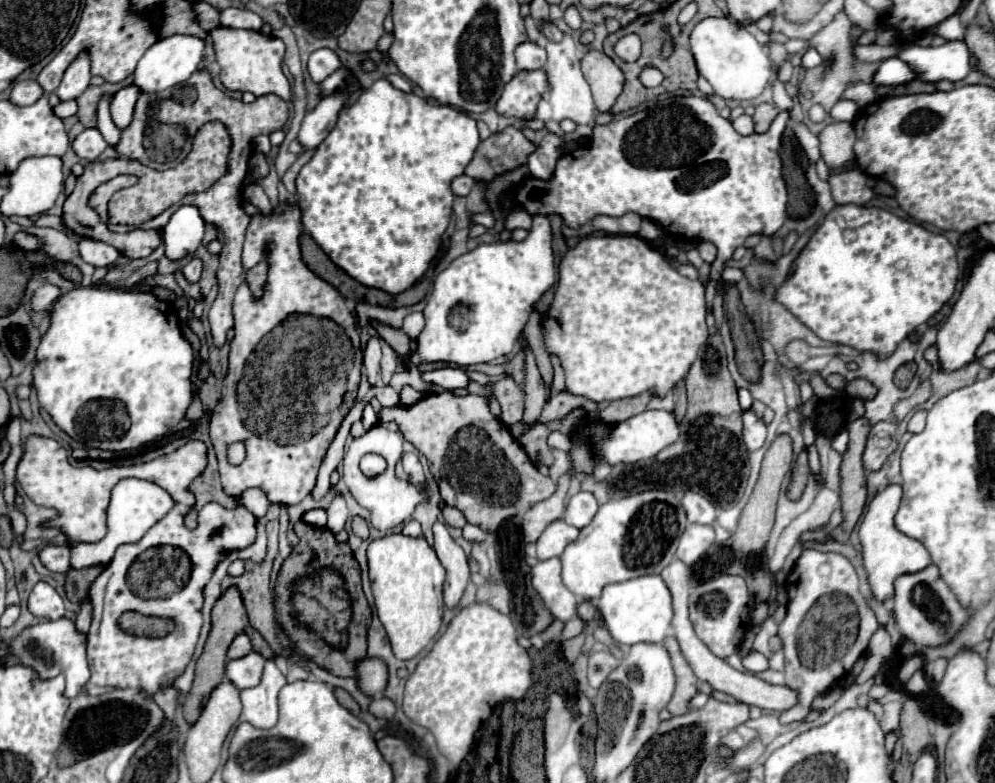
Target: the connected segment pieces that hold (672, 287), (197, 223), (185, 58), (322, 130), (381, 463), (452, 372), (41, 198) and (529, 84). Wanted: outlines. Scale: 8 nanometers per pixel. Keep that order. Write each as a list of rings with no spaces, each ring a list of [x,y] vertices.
[[[591,235],[583,237],[561,259],[555,297],[543,317],[543,339],[549,355],[557,355],[561,361],[571,395],[603,403],[651,389],[655,397],[665,397],[687,377],[697,351],[709,337],[705,313],[703,283],[679,275],[651,243],[635,235]]]
[[[181,205],[163,227],[165,255],[173,261],[195,253],[205,233],[205,221],[195,205]]]
[[[173,35],[169,39],[159,39],[139,59],[135,73],[133,73],[133,85],[137,85],[139,91],[147,93],[147,95],[159,93],[173,85],[179,85],[181,81],[189,79],[197,71],[201,59],[203,59],[203,49],[205,49],[205,41],[191,37],[191,35]]]
[[[333,93],[331,97],[323,97],[319,105],[305,115],[301,131],[297,135],[297,141],[303,149],[315,149],[327,137],[327,133],[335,127],[337,115],[347,99],[347,93]]]
[[[367,453],[363,459],[361,459],[361,471],[365,477],[377,477],[385,471],[387,463],[381,455],[375,455],[375,453]]]
[[[445,367],[445,369],[429,371],[429,373],[423,373],[423,379],[427,383],[441,385],[447,391],[453,391],[453,389],[459,389],[459,387],[467,387],[469,385],[467,371],[465,369],[459,369],[459,367]]]
[[[29,157],[19,165],[15,173],[11,173],[11,187],[1,201],[1,213],[5,217],[11,217],[11,215],[33,217],[33,215],[45,213],[47,209],[53,207],[55,199],[63,191],[63,181],[65,177],[63,177],[61,157]]]
[[[543,69],[523,73],[519,71],[503,91],[503,97],[497,101],[495,111],[505,117],[519,117],[519,119],[535,119],[537,103],[541,101],[543,93],[549,91],[549,79]]]

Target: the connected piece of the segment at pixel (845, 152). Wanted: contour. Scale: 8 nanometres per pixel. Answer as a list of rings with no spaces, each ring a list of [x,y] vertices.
[[[831,123],[819,135],[821,157],[829,169],[841,169],[855,159],[855,131],[851,123]]]

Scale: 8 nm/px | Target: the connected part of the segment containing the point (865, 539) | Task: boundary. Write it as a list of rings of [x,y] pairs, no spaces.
[[[889,485],[885,489],[881,489],[877,493],[877,497],[869,503],[865,519],[859,527],[863,565],[865,565],[865,571],[867,571],[869,587],[871,587],[873,597],[877,601],[887,601],[887,599],[893,597],[893,581],[899,575],[917,573],[931,563],[931,557],[929,557],[927,549],[919,541],[915,541],[915,539],[911,539],[911,537],[907,537],[907,535],[903,535],[895,529],[893,517],[899,509],[899,501],[901,501],[901,487],[899,485]]]

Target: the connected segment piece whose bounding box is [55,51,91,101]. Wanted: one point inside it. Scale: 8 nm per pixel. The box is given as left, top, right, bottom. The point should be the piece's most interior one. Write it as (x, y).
(76, 79)

